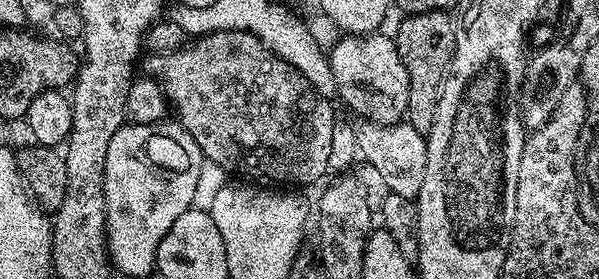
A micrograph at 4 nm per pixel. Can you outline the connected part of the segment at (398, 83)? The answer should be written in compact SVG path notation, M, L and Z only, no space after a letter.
M342 35L342 40L328 49L328 60L336 95L355 115L361 116L357 118L370 124L400 124L407 116L407 66L403 66L403 58L399 58L396 39L392 35L381 35Z

